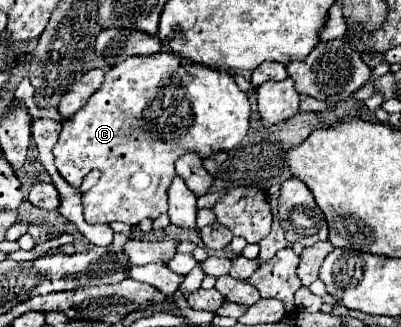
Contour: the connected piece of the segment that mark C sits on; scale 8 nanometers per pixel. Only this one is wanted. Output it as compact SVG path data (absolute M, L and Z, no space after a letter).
M172 51L138 57L132 55L114 65L106 73L102 87L88 99L88 103L74 117L62 123L62 133L54 147L54 163L58 173L74 189L80 189L84 175L92 169L102 173L100 181L90 191L82 193L84 219L88 223L122 221L134 227L146 217L156 219L160 213L168 211L166 191L176 175L174 161L182 153L198 151L200 157L208 157L216 151L234 149L248 133L248 119L248 95L236 85L230 73L192 63Z

